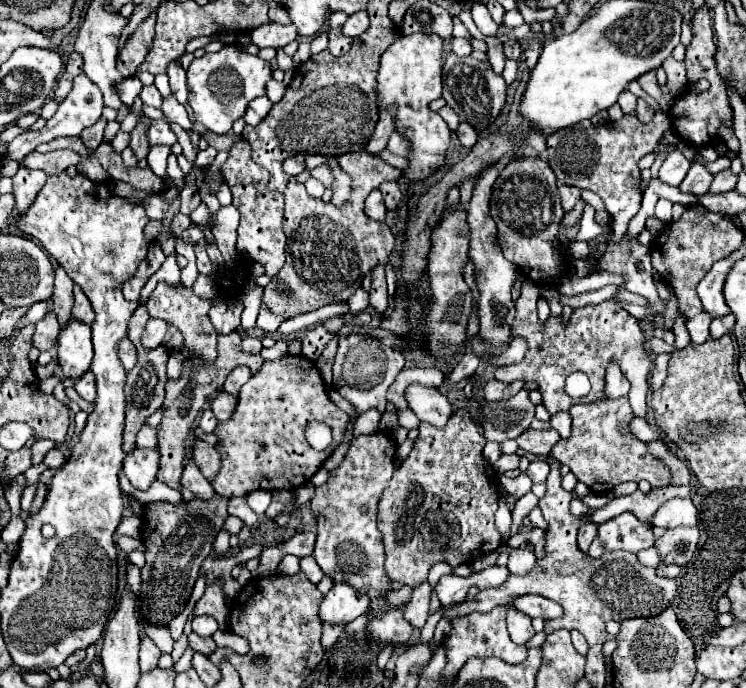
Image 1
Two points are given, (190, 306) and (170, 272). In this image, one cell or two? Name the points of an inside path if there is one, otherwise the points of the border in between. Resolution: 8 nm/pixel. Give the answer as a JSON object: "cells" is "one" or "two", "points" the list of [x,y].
{"cells":"two","points":[[144,304],[150,299],[151,293],[155,290],[158,282],[166,281],[171,286],[179,287],[181,287],[181,285],[183,284]]}

